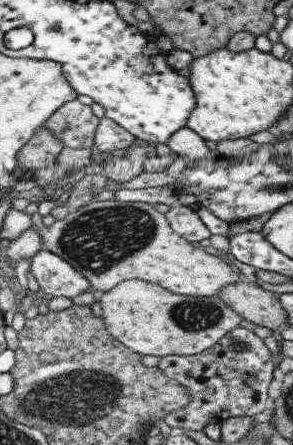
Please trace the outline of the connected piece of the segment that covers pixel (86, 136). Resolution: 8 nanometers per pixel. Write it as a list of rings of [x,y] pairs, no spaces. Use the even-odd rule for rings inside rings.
[[[76,99],[60,106],[42,126],[50,129],[54,139],[65,147],[85,149],[93,145],[98,124],[99,118],[94,116],[92,108]]]

